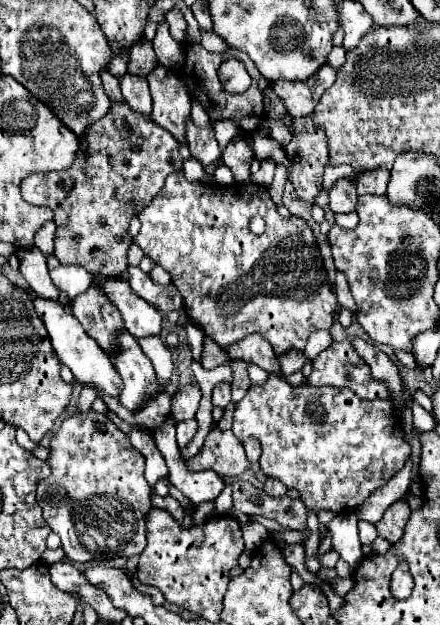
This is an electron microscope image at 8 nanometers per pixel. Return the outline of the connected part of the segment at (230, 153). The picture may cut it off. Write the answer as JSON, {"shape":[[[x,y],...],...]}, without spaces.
{"shape":[[[243,137],[233,139],[221,153],[221,163],[231,169],[237,183],[247,183],[249,181],[251,161],[253,161],[253,151]]]}

